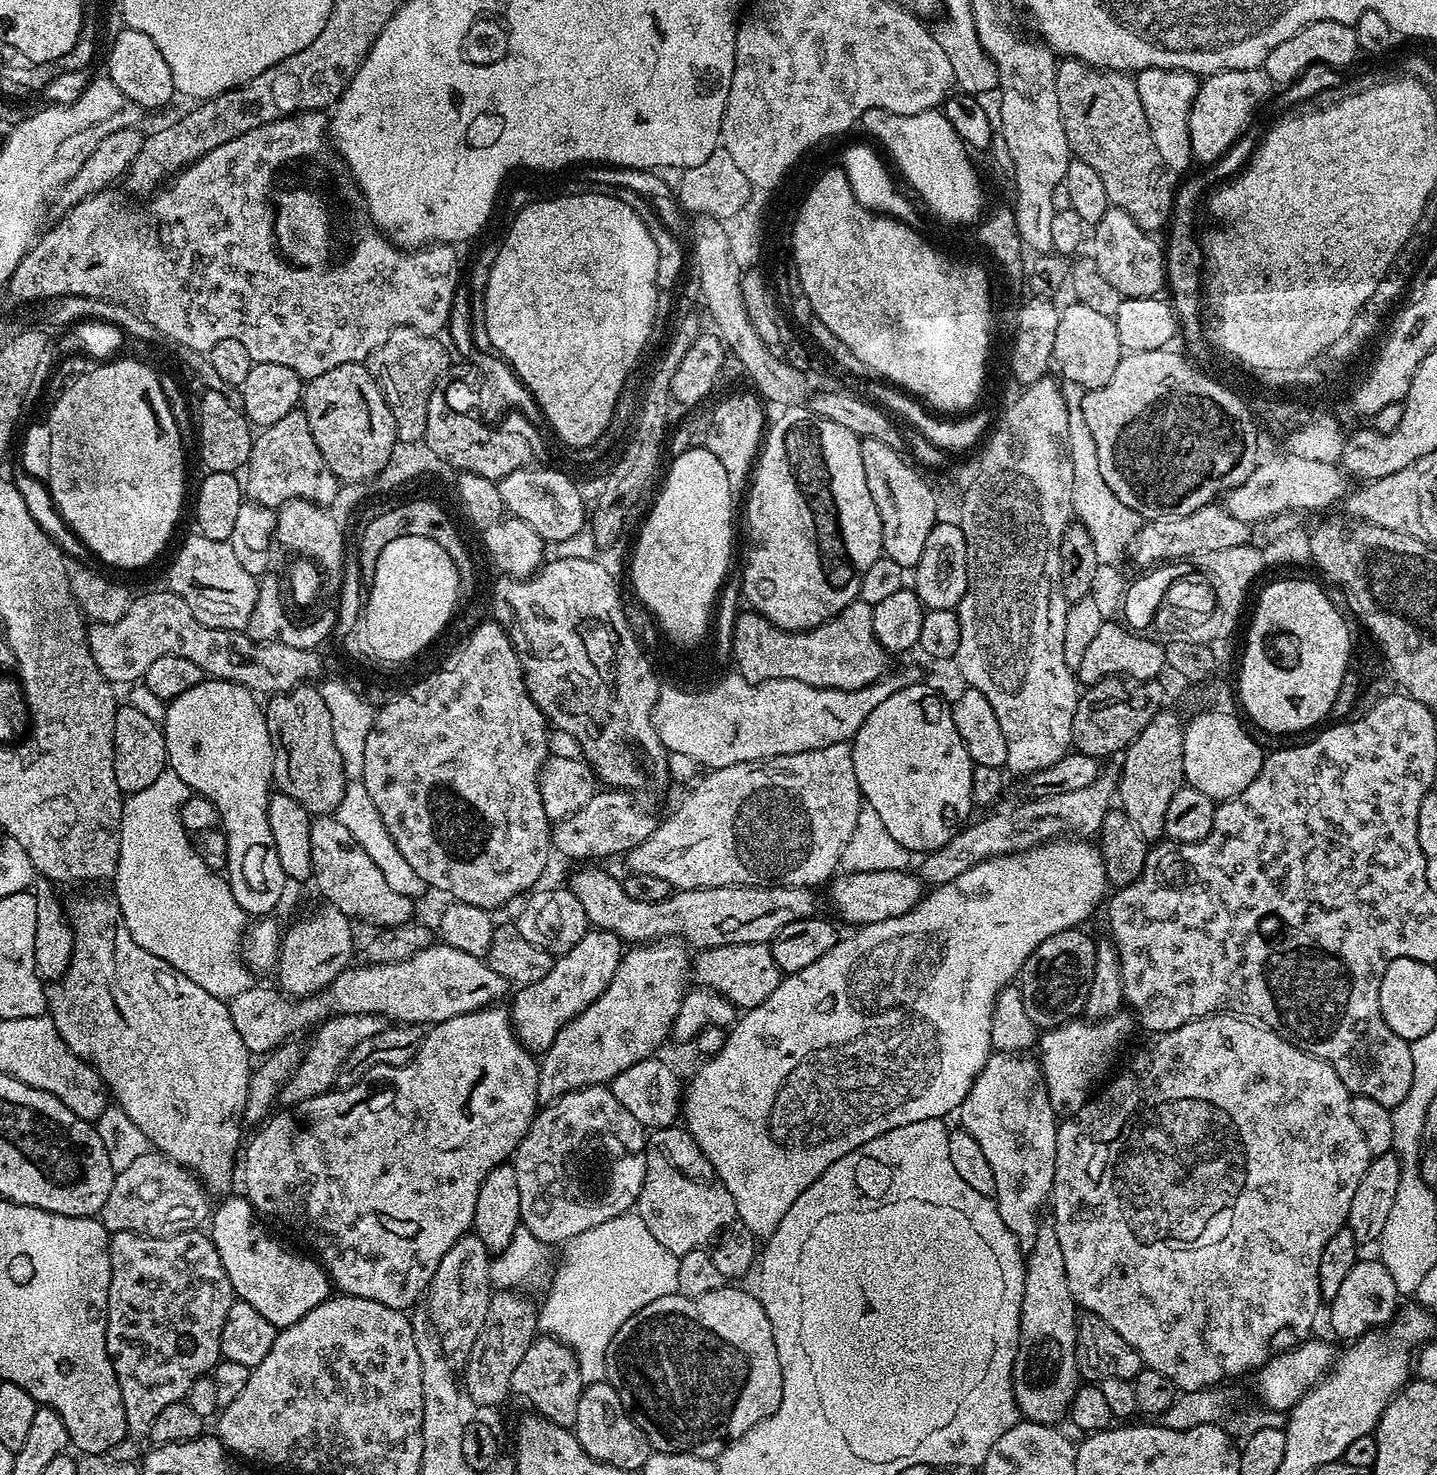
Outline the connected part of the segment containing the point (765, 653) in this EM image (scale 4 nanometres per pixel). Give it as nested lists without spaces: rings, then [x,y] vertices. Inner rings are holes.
[[[857,599],[846,610],[830,618],[822,626],[809,632],[787,632],[774,626],[758,612],[744,610],[739,613],[733,630],[733,652],[731,659],[736,662],[735,671],[752,684],[765,684],[768,680],[797,680],[815,688],[834,690],[858,690],[870,686],[876,680],[883,680],[889,671],[888,649],[882,647],[872,625],[873,605]]]

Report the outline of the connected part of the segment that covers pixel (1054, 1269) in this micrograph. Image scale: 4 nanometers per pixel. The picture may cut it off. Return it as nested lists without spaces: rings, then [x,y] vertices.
[[[1044,1222],[1036,1232],[1032,1249],[1026,1254],[1020,1337],[1016,1347],[1016,1361],[1010,1366],[1012,1393],[1016,1399],[1016,1407],[1019,1408],[1024,1420],[1056,1426],[1069,1415],[1077,1393],[1082,1387],[1080,1357],[1076,1355],[1077,1331],[1078,1305],[1066,1278],[1066,1262],[1062,1262],[1062,1246],[1058,1246],[1055,1227],[1051,1223]]]

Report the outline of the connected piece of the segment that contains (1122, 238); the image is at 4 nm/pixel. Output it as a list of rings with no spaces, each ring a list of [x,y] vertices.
[[[1110,206],[1103,218],[1093,227],[1093,260],[1105,279],[1114,285],[1123,299],[1146,299],[1157,297],[1166,286],[1166,258],[1155,241],[1156,238],[1144,232],[1124,210]]]

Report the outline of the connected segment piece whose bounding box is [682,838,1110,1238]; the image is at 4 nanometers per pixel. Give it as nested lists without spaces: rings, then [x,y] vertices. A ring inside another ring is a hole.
[[[1052,838],[1025,851],[1011,851],[1007,855],[994,856],[978,862],[965,873],[959,874],[953,881],[935,886],[932,892],[923,897],[916,907],[906,914],[886,918],[882,922],[857,927],[853,936],[837,939],[834,950],[822,954],[818,962],[806,966],[806,970],[785,975],[779,986],[756,1008],[747,1009],[731,1025],[728,1041],[718,1055],[703,1061],[704,1065],[696,1072],[692,1081],[687,1081],[686,1095],[682,1100],[682,1120],[689,1136],[696,1140],[705,1161],[717,1172],[719,1183],[730,1190],[736,1203],[736,1215],[746,1222],[750,1234],[758,1238],[767,1238],[778,1230],[778,1222],[798,1202],[798,1198],[819,1178],[838,1158],[858,1150],[866,1142],[894,1130],[898,1126],[910,1126],[910,1122],[939,1120],[947,1117],[947,1112],[955,1113],[968,1092],[976,1085],[976,1078],[986,1066],[988,1057],[993,1055],[992,1015],[996,1005],[996,996],[1009,987],[1019,977],[1026,958],[1034,954],[1039,944],[1048,938],[1066,930],[1079,928],[1084,919],[1105,899],[1110,885],[1104,869],[1104,855],[1091,839],[1070,838],[1058,840]]]

